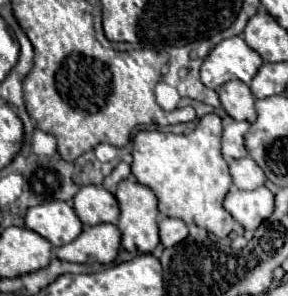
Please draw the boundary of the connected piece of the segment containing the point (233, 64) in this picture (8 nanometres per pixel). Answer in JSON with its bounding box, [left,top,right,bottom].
[201,36,263,90]

